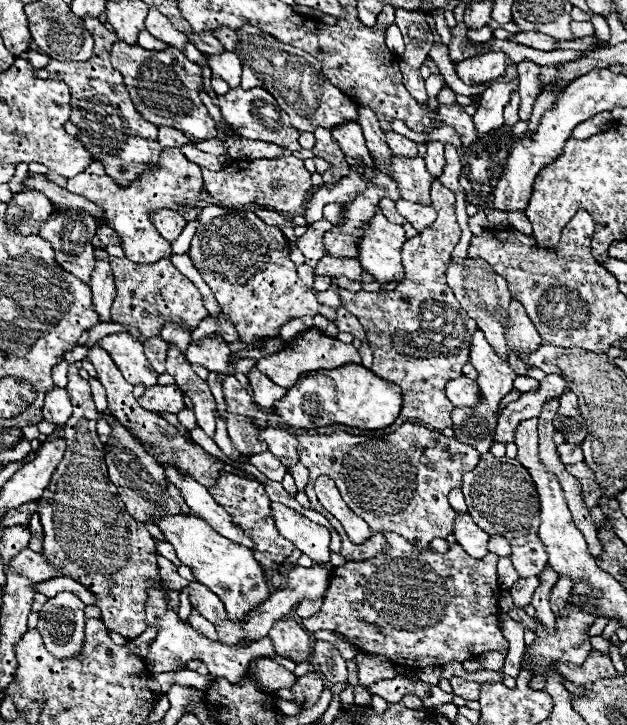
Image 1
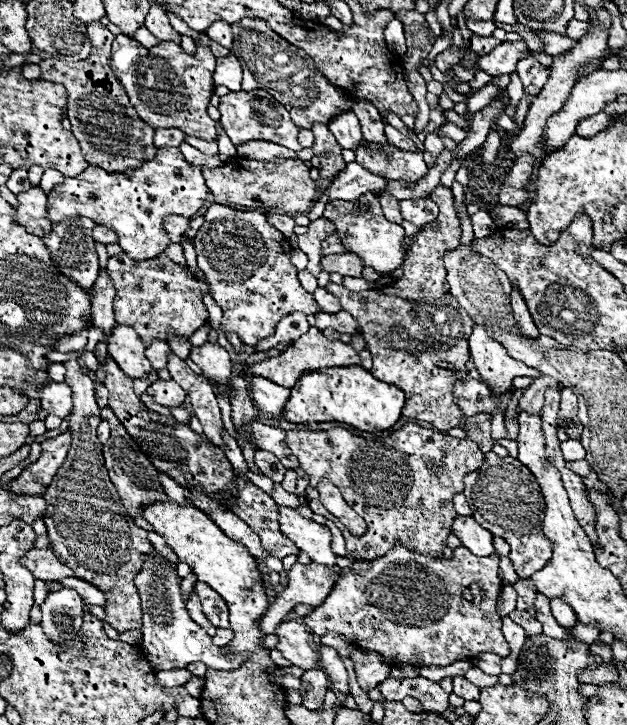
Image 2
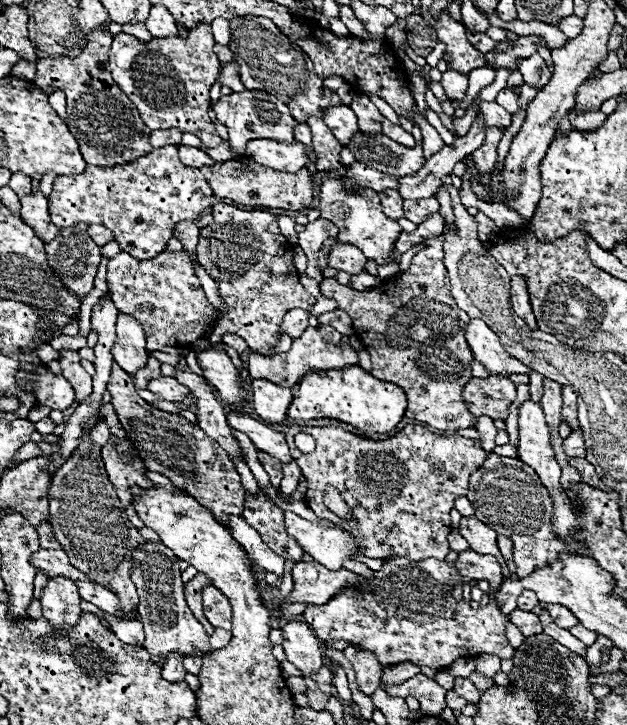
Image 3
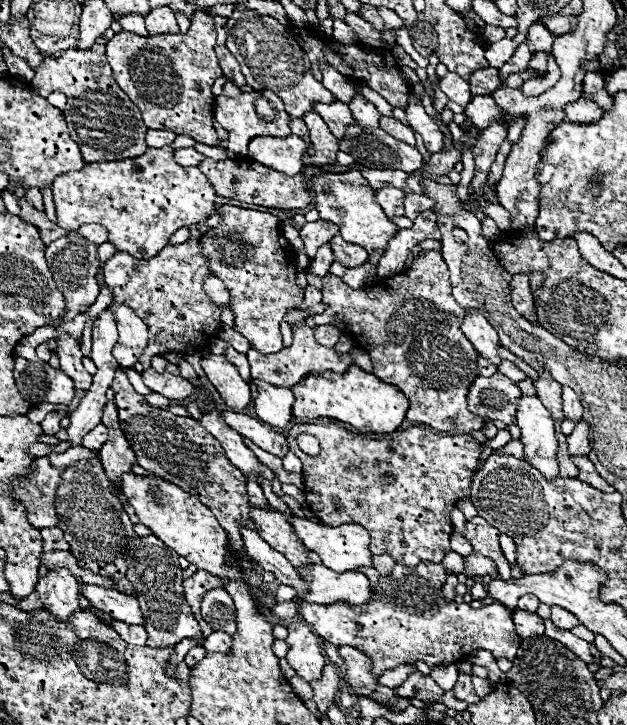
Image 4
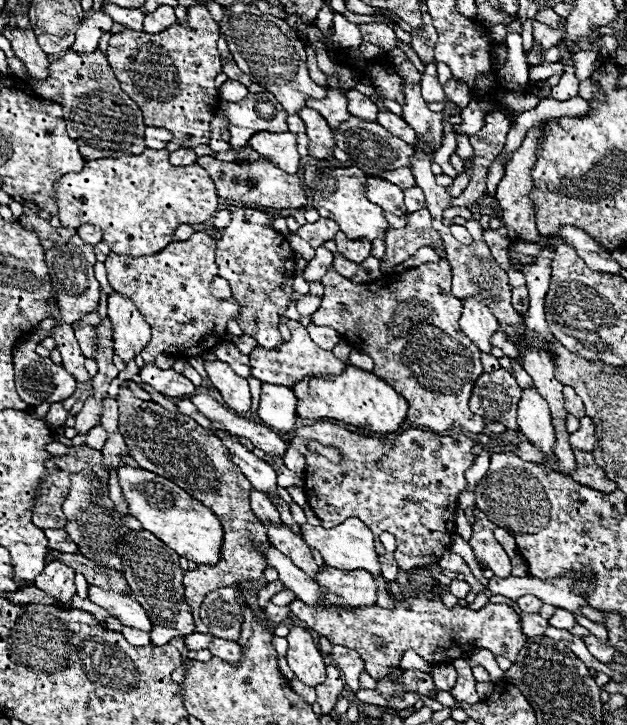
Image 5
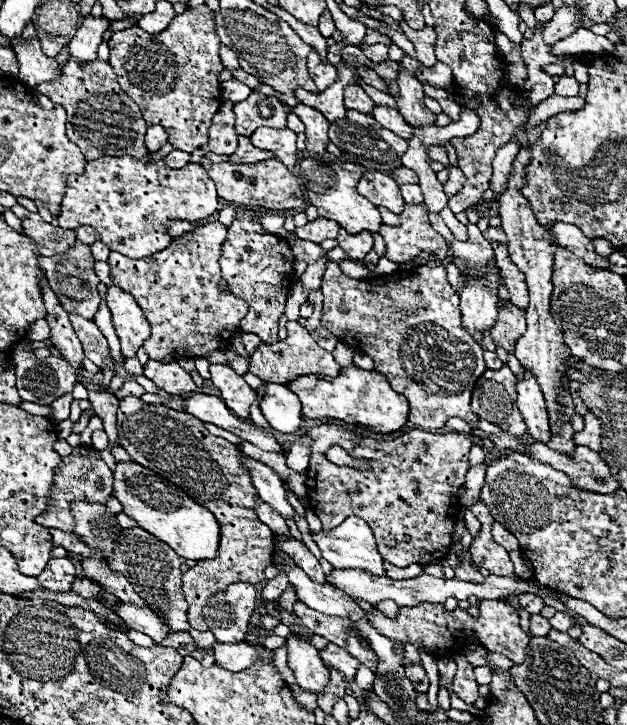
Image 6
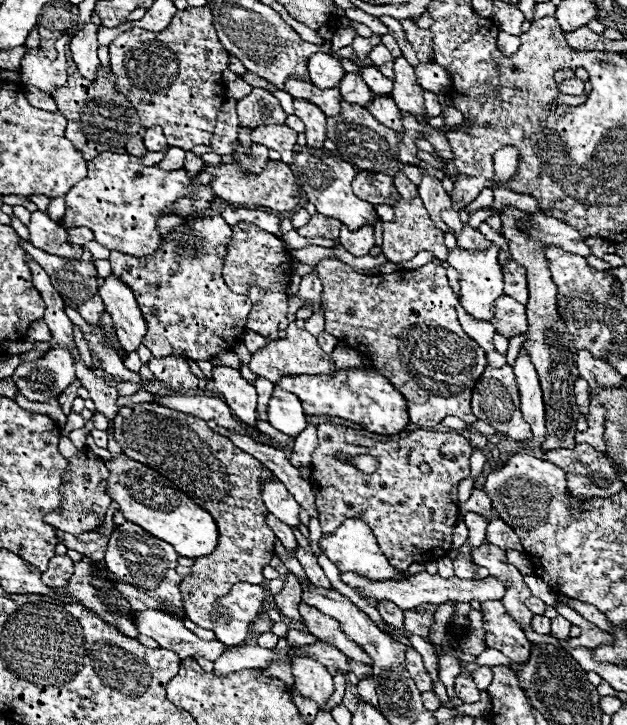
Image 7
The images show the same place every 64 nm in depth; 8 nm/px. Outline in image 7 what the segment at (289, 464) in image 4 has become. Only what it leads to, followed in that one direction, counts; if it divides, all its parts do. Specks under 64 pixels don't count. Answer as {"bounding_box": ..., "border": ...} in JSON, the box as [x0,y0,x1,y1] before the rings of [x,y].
{"bounding_box":[290,422,318,468],"border":[[[310,422],[310,424],[306,426],[306,430],[304,430],[300,436],[294,438],[294,450],[292,450],[290,462],[292,462],[296,468],[310,464],[310,456],[312,456],[312,452],[316,450],[316,444],[318,444],[316,428],[318,428],[318,426],[316,426],[314,422]]]}

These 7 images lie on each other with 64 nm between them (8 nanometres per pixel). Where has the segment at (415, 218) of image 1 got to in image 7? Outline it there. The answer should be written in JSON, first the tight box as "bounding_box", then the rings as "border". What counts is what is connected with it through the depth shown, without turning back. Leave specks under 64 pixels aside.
{"bounding_box":[394,170,418,198],"border":[[[398,170],[398,174],[394,176],[394,186],[396,186],[396,190],[398,190],[398,194],[400,194],[402,198],[418,196],[418,186],[416,186],[416,184],[412,184],[412,182],[404,176],[404,172],[402,172],[402,170]]]}

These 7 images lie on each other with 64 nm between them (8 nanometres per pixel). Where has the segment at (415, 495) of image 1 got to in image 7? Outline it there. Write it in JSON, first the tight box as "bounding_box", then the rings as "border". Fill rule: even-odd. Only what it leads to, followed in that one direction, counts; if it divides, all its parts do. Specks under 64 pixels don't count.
{"bounding_box":[310,424,472,570],"border":[[[320,424],[310,484],[314,486],[322,532],[328,536],[344,520],[360,518],[370,526],[380,550],[394,568],[406,570],[412,562],[438,562],[452,548],[452,532],[458,518],[458,484],[470,476],[472,450],[470,442],[458,432],[418,428],[400,440],[376,442],[340,424]],[[336,452],[348,458],[370,454],[378,458],[380,466],[374,474],[364,474],[352,464],[338,460]],[[422,462],[430,464],[430,474],[420,472]]]}

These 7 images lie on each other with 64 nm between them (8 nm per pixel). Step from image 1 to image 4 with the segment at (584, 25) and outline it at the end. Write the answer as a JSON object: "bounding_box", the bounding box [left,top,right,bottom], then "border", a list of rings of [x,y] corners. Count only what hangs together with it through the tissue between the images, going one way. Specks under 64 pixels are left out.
{"bounding_box":[542,14,574,36],"border":[[[552,14],[552,16],[542,16],[542,24],[556,36],[570,32],[574,26],[574,16],[560,16],[560,14]]]}

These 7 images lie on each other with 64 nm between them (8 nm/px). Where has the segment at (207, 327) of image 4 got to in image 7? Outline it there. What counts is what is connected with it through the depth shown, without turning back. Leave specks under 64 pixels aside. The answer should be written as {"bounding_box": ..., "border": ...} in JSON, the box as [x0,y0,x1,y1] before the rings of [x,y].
{"bounding_box":[108,214,252,360],"border":[[[220,214],[196,216],[184,220],[184,224],[168,232],[164,236],[164,244],[156,252],[152,252],[152,256],[136,258],[122,254],[118,250],[110,252],[108,260],[112,264],[112,274],[134,290],[140,310],[144,314],[148,332],[142,338],[142,344],[148,346],[156,358],[180,354],[188,356],[190,360],[210,360],[220,352],[234,350],[234,346],[242,342],[242,336],[246,332],[244,324],[252,308],[252,302],[244,294],[234,294],[222,280],[224,252],[228,252],[230,238],[232,238],[232,226],[226,224],[226,220]]]}

